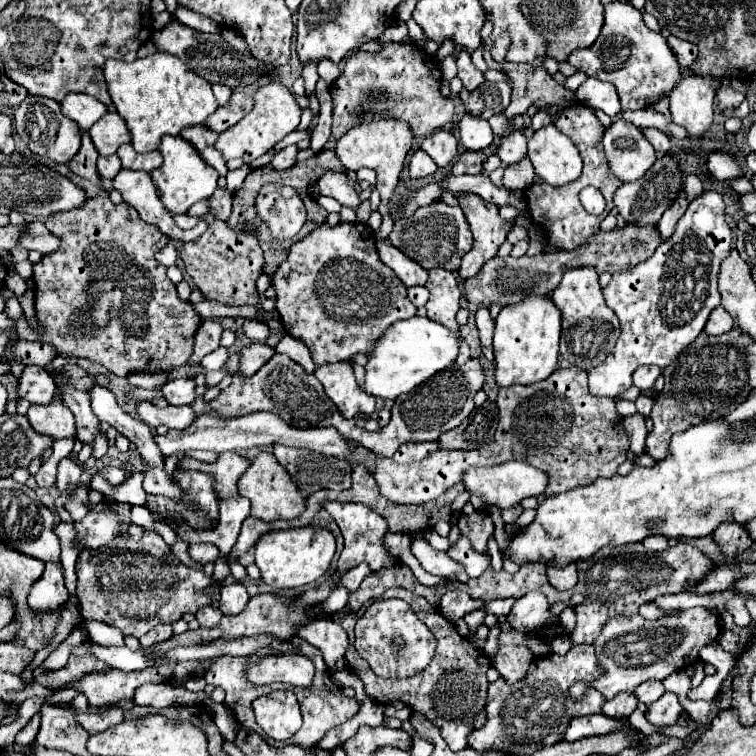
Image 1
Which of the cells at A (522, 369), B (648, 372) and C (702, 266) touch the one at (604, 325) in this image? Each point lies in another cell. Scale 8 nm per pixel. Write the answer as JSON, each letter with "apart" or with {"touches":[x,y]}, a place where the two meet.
{"A":{"touches":[561,322]},"B":"apart","C":{"touches":[618,333]}}

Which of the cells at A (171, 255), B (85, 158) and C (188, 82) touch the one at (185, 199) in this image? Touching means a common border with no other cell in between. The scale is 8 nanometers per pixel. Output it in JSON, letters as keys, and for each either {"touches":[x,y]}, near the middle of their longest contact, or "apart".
{"A":"apart","B":"apart","C":{"touches":[164,135]}}

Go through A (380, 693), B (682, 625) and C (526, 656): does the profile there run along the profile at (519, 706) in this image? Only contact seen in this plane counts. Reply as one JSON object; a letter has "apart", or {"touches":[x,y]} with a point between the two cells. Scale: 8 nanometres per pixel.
{"A":{"touches":[487,696]},"B":{"touches":[598,664]},"C":{"touches":[522,677]}}

